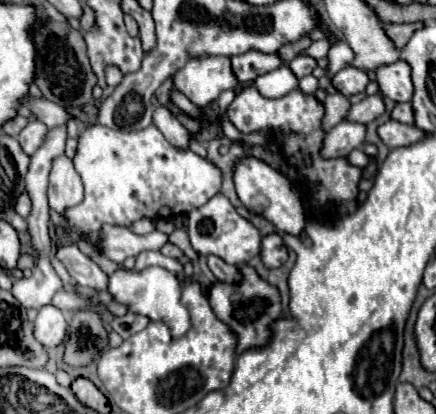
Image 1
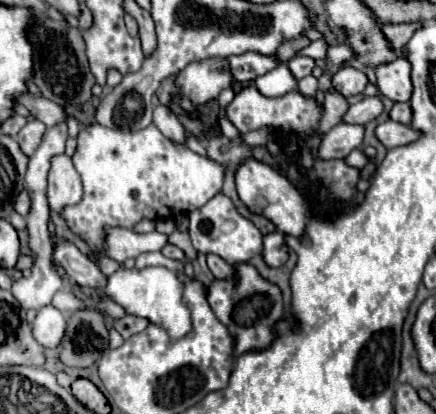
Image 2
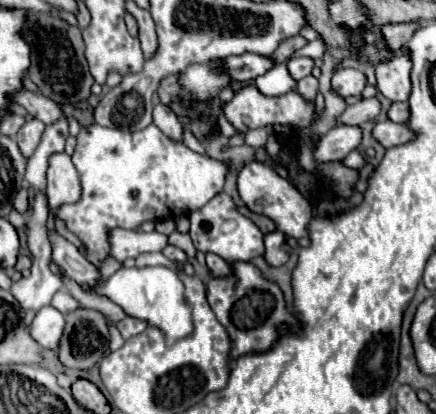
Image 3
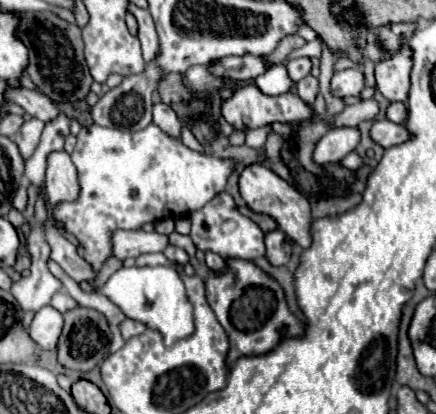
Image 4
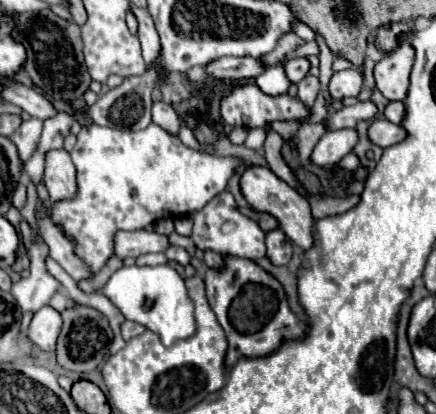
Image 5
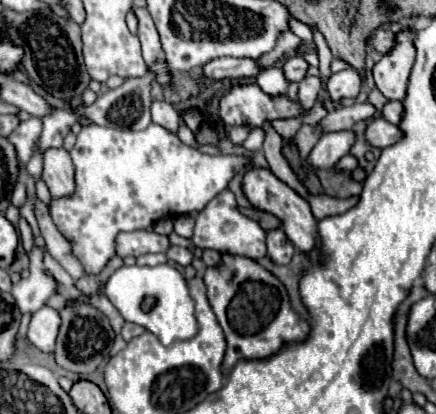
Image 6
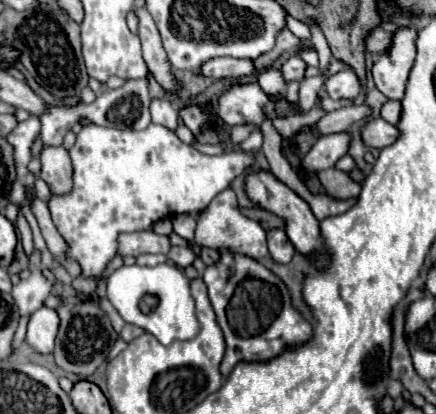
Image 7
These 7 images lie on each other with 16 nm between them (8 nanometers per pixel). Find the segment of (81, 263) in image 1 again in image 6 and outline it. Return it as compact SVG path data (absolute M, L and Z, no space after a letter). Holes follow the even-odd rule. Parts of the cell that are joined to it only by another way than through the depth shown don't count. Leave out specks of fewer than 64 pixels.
M44 206L44 220L40 220L40 232L42 232L42 238L48 246L48 252L54 260L58 260L58 264L72 276L72 278L84 278L88 276L84 266L80 264L80 260L72 254L72 244L58 232L58 228L54 226L52 218L50 218L50 212L48 208Z

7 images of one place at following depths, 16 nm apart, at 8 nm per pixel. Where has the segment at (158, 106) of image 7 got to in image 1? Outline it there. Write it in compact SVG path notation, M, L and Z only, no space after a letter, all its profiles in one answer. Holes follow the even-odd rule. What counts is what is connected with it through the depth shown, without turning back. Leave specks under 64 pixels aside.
M164 106L156 108L154 112L154 124L158 126L158 130L166 136L166 140L180 150L188 150L190 144L190 132L176 120L174 114L170 114L170 110L166 110Z

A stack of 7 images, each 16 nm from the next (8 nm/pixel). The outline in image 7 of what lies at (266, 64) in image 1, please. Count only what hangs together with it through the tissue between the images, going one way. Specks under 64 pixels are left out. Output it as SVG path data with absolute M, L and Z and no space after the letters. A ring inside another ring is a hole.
M212 58L202 66L202 74L210 78L242 78L258 74L254 60L236 60L236 58Z

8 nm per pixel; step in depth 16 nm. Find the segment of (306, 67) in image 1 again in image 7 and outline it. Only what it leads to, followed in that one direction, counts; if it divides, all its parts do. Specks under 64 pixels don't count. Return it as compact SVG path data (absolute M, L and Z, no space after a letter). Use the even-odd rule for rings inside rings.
M290 56L284 64L282 64L282 74L284 74L284 80L290 82L290 80L302 80L304 78L304 72L306 72L306 62L298 56Z

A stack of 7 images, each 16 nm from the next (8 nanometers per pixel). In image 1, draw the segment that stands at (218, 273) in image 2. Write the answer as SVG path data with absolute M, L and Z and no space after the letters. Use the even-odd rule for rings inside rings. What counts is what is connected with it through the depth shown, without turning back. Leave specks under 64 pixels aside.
M208 256L208 268L212 270L212 274L220 280L220 282L234 282L238 284L242 280L242 274L236 266L226 264L224 260L216 258L216 256Z

